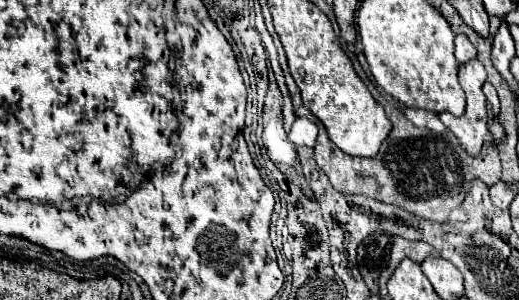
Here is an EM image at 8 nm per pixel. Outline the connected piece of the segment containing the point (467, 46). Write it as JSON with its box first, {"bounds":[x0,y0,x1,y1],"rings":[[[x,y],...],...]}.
{"bounds":[455,35,477,63],"rings":[[[457,35],[455,37],[455,57],[459,63],[467,63],[469,59],[475,59],[477,49],[475,45],[465,37],[465,35]]]}

